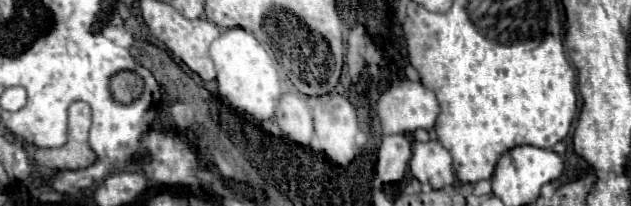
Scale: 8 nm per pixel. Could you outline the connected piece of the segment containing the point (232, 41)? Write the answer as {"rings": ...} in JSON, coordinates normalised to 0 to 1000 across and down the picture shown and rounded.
{"rings":[[[368,131],[355,150],[336,218],[333,277],[342,316],[342,393],[349,461],[365,490],[368,519],[384,529],[409,587],[428,578],[444,481],[444,345],[434,267],[428,267],[399,160],[390,160],[384,131]]]}

